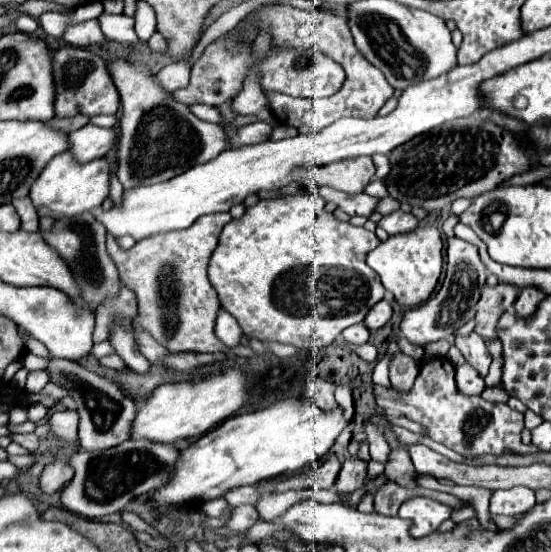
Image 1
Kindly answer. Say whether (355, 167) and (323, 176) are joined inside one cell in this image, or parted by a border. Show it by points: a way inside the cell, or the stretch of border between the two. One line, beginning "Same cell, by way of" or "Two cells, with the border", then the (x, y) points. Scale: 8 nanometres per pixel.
Same cell, by way of (353, 170)

